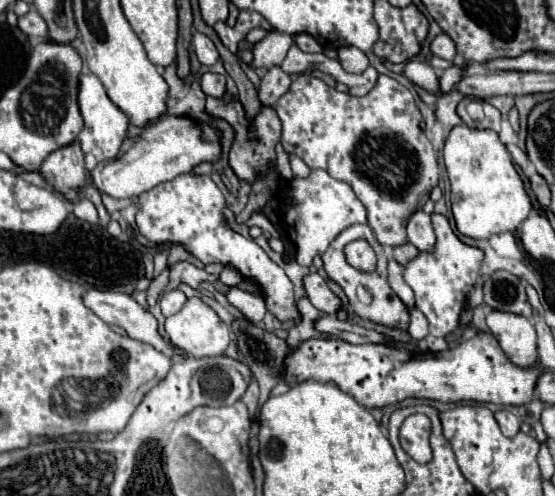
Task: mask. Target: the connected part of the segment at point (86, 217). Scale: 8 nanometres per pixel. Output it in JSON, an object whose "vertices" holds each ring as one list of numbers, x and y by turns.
{"vertices":[[81,198,79,202,75,202,73,204,73,214,79,218,79,220,83,220,83,222,91,222,91,224,95,224,99,218,97,218,97,210,95,210,95,206,89,202,89,200,85,200,85,198]]}

